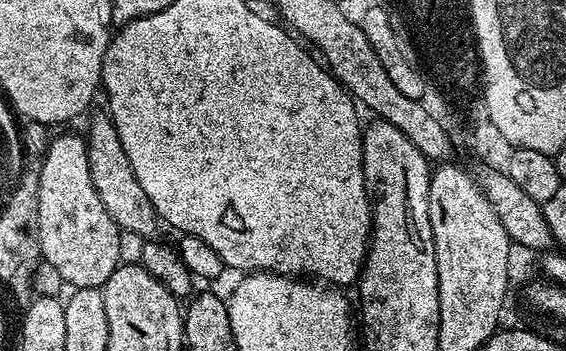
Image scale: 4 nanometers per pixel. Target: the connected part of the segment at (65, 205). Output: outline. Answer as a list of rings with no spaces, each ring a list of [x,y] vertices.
[[[63,133],[60,137],[52,136],[50,138],[47,154],[43,156],[43,166],[37,175],[37,184],[39,186],[39,202],[37,203],[37,215],[39,216],[38,233],[42,260],[51,263],[58,274],[61,275],[61,279],[75,285],[77,289],[98,289],[102,287],[109,279],[109,275],[113,275],[113,271],[119,268],[121,264],[119,259],[119,234],[121,230],[118,225],[113,223],[109,211],[105,211],[105,203],[101,203],[101,199],[97,195],[97,187],[93,187],[93,175],[89,175],[87,142],[80,134],[78,137],[75,133]]]

